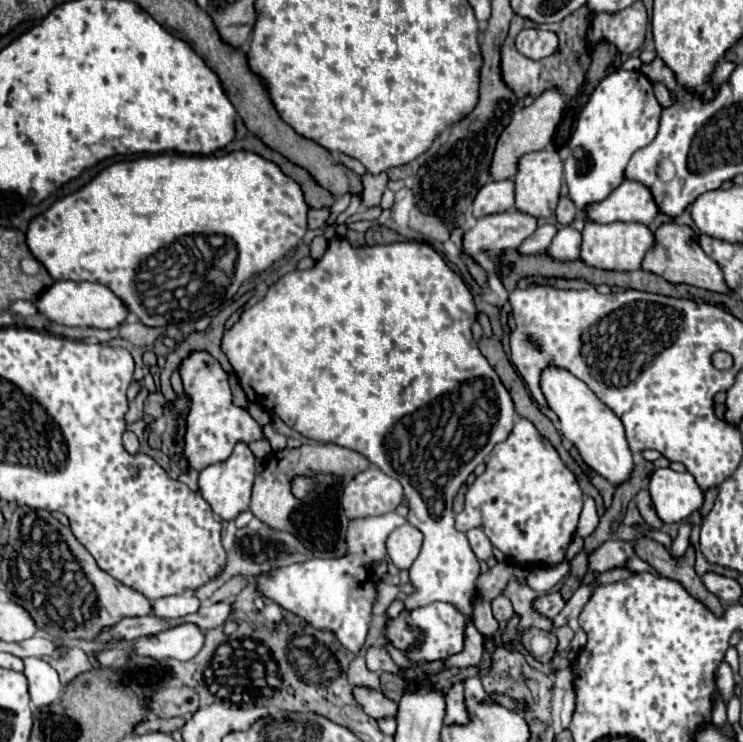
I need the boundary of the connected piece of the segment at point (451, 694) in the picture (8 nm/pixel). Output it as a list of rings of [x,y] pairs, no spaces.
[[[459,681],[452,684],[446,690],[446,724],[464,724],[468,722],[468,714],[464,708],[464,702],[461,702],[461,695],[464,694],[464,682]]]

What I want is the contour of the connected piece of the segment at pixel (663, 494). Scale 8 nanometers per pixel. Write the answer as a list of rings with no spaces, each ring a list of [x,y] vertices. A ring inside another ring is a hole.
[[[658,468],[648,484],[652,504],[664,524],[674,524],[688,518],[704,502],[704,494],[690,472],[674,472],[672,468]]]

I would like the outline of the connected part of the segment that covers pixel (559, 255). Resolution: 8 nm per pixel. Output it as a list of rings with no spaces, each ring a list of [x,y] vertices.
[[[562,226],[556,232],[546,254],[560,262],[576,260],[580,256],[580,232],[576,232],[572,226]]]

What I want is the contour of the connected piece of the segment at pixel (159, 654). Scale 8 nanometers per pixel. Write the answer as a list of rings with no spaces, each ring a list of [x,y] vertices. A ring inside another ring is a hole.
[[[178,624],[160,634],[144,636],[134,642],[134,650],[142,656],[152,656],[156,660],[194,658],[204,644],[204,632],[196,624]]]

